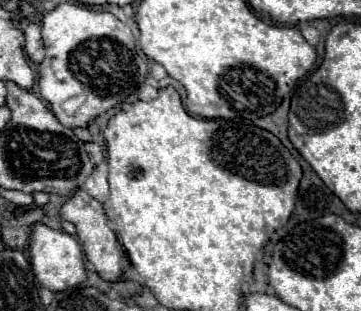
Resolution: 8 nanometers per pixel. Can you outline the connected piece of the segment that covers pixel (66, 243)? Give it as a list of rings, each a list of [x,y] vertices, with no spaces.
[[[38,223],[34,227],[32,237],[30,237],[30,263],[32,263],[32,271],[34,271],[40,287],[46,287],[50,291],[66,291],[82,281],[86,281],[84,255],[82,255],[78,239],[64,231],[50,229],[42,223]]]

